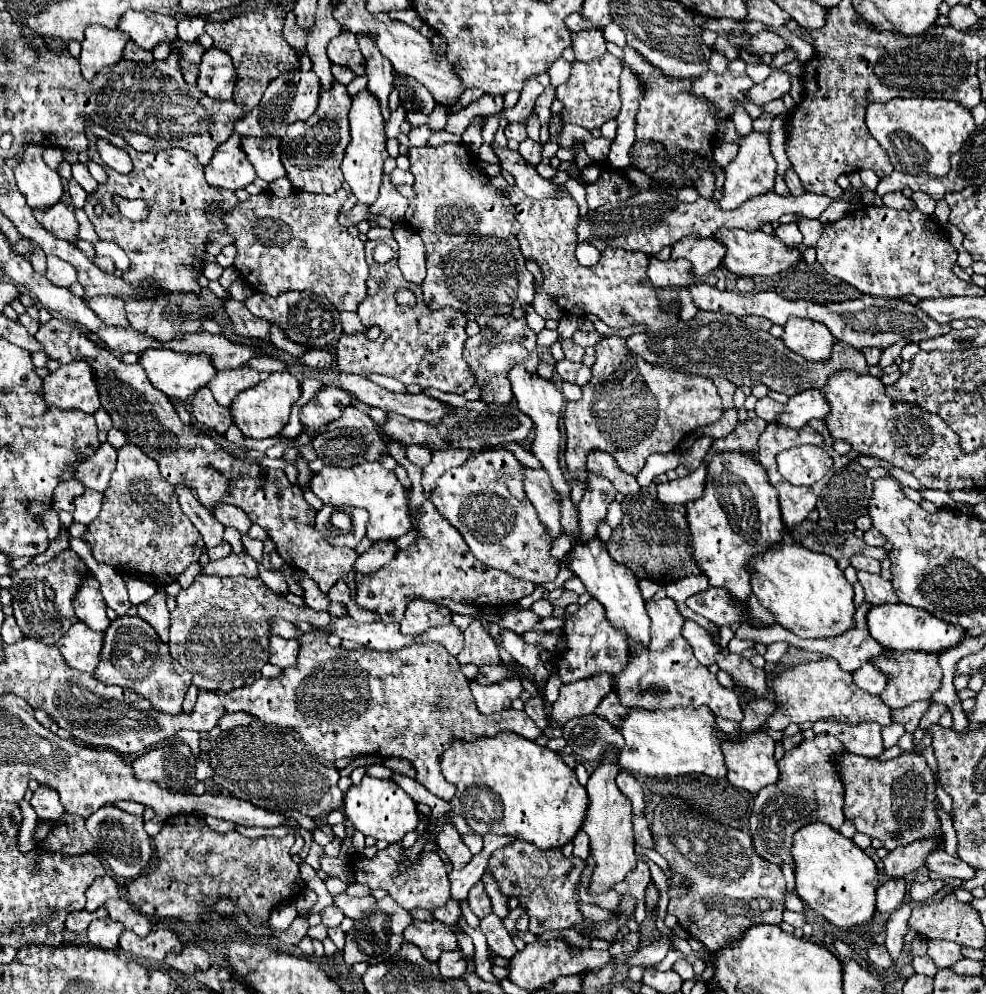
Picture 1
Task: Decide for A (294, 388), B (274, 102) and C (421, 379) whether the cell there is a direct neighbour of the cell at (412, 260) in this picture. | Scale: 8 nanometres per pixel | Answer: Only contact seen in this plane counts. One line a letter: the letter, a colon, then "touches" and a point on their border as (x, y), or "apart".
A: apart
B: apart
C: touches (403, 274)

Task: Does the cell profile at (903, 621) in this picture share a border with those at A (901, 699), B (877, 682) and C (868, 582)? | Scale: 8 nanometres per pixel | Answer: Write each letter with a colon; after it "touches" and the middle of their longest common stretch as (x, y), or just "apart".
A: touches (915, 651)
B: apart
C: touches (885, 603)

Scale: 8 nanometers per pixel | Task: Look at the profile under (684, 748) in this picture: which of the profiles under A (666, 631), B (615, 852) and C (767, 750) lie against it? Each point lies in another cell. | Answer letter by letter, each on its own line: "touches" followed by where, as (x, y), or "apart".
A: touches (676, 706)
B: touches (617, 760)
C: touches (724, 755)

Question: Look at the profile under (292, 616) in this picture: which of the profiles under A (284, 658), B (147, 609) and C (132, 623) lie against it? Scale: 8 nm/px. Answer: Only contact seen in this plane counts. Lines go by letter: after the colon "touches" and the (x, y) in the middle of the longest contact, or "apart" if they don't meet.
A: touches (268, 647)
B: touches (168, 627)
C: touches (179, 663)

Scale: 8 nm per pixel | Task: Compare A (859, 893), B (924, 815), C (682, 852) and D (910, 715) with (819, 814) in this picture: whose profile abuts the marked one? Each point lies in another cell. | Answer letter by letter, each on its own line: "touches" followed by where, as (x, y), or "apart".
A: touches (799, 830)
B: touches (841, 782)
C: touches (757, 852)
D: apart

